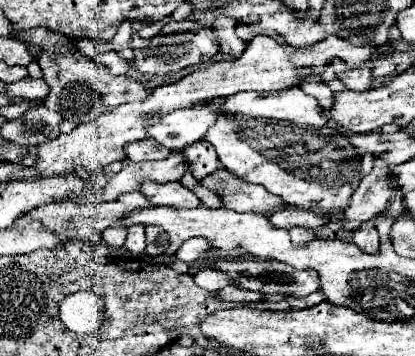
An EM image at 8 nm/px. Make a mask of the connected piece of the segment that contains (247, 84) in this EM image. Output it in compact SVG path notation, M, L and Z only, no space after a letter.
M268 35L254 37L246 51L232 61L216 61L204 69L196 69L182 77L176 83L156 87L144 101L134 101L116 107L114 111L100 115L98 119L90 123L82 123L76 129L72 129L66 135L58 135L56 139L38 145L38 161L34 167L28 167L20 173L20 179L30 179L36 175L52 177L52 175L66 175L74 173L78 167L84 167L86 171L96 171L96 167L104 167L112 161L122 161L126 157L126 145L146 139L148 137L148 121L150 119L162 119L164 115L180 109L180 107L194 107L200 103L206 103L208 99L216 97L228 97L240 91L274 91L284 89L300 83L302 73L296 73L296 69L312 69L312 75L318 75L324 65L330 63L330 59L338 57L350 65L358 65L370 57L378 57L380 53L388 51L386 47L374 47L374 45L352 45L344 39L330 35L324 41L318 41L314 45L306 47L294 47L288 43L276 43Z

